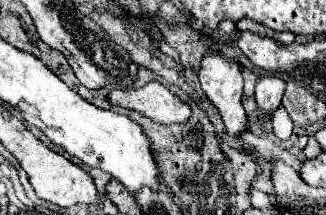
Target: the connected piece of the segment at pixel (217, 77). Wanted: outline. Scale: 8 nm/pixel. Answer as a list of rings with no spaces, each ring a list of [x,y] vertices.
[[[208,52],[202,58],[200,84],[208,100],[218,108],[230,136],[238,136],[246,128],[246,112],[242,108],[242,72],[240,66],[222,54]]]

